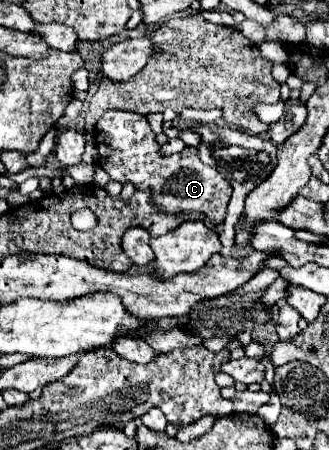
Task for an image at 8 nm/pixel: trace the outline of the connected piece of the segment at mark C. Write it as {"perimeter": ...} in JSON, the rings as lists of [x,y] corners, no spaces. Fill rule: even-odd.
{"perimeter":[[[107,111],[95,125],[95,141],[99,163],[117,183],[133,183],[139,191],[151,191],[151,203],[159,211],[181,215],[183,211],[203,211],[211,223],[223,225],[227,203],[231,199],[231,183],[219,171],[199,159],[197,147],[185,147],[181,153],[165,157],[159,149],[155,133],[149,129],[147,117],[129,111]]]}

